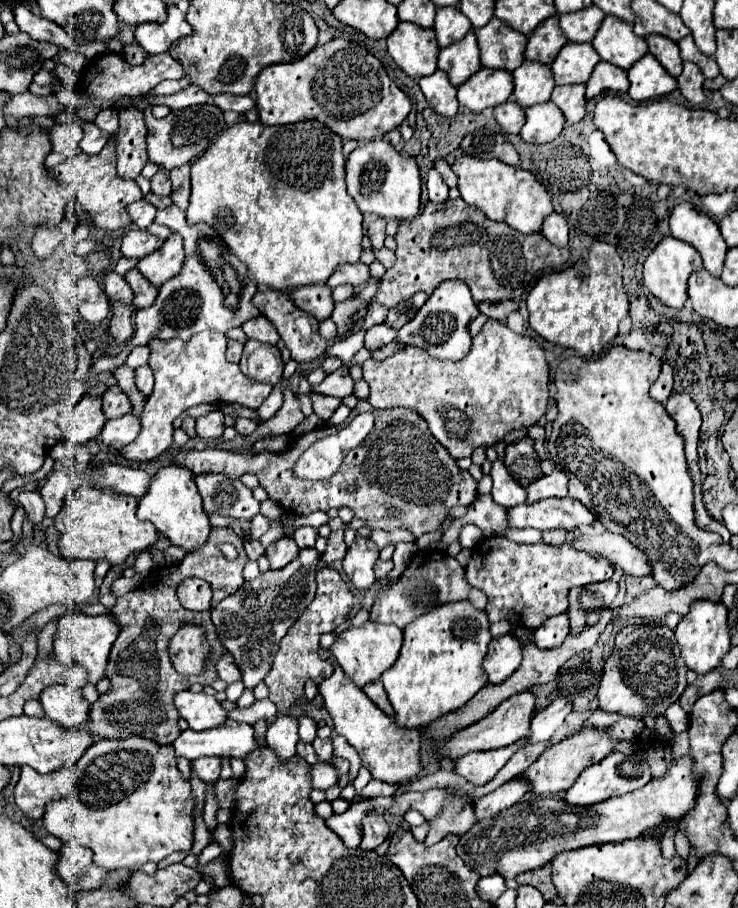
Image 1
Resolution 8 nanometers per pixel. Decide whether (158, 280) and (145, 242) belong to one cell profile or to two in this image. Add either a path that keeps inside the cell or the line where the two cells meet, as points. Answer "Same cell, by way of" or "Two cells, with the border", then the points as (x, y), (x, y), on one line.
Two cells, with the border (139, 261), (141, 259), (144, 259), (144, 256), (148, 256), (148, 254), (151, 254), (152, 252), (159, 250), (163, 246), (164, 241)

